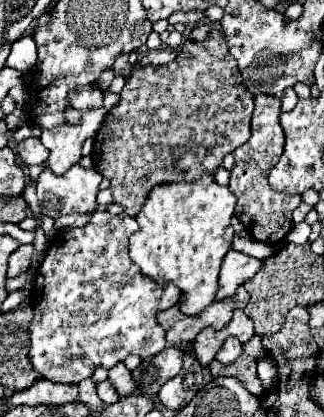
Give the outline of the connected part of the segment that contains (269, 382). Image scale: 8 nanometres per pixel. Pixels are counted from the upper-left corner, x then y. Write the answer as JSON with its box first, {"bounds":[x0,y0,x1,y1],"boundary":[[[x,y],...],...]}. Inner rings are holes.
{"bounds":[258,357,278,389],"boundary":[[[264,357],[258,361],[258,377],[262,379],[262,383],[266,385],[266,389],[270,389],[274,385],[274,379],[278,375],[278,367],[274,367],[274,361]]]}

